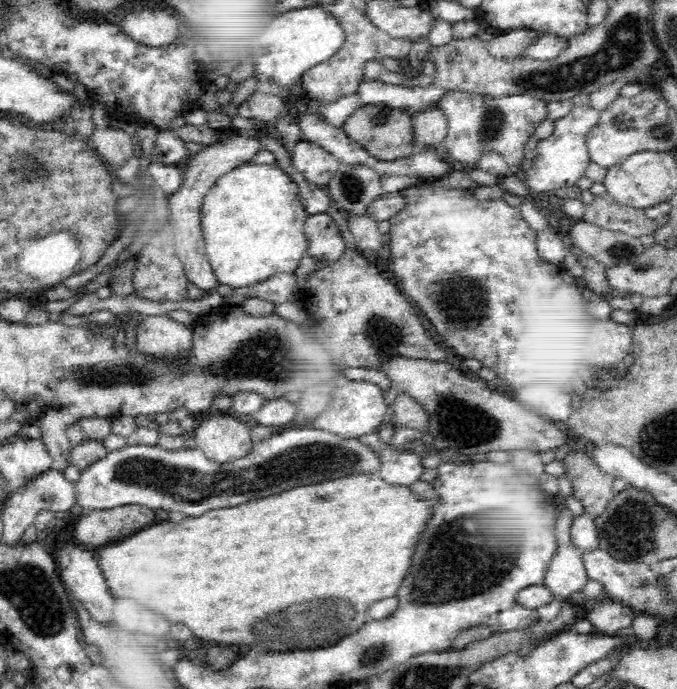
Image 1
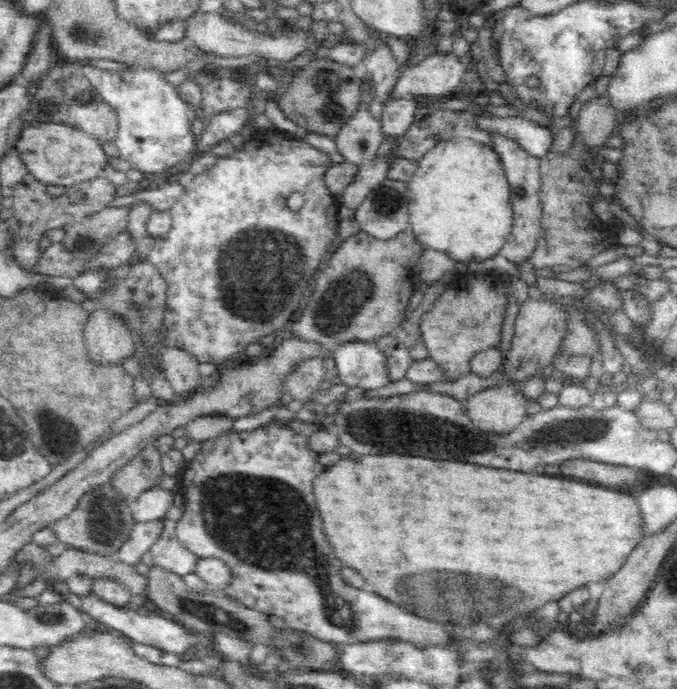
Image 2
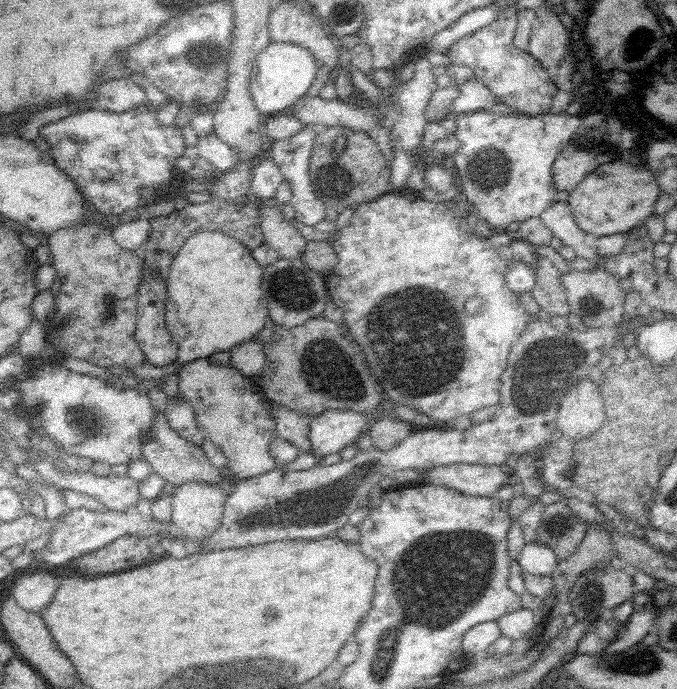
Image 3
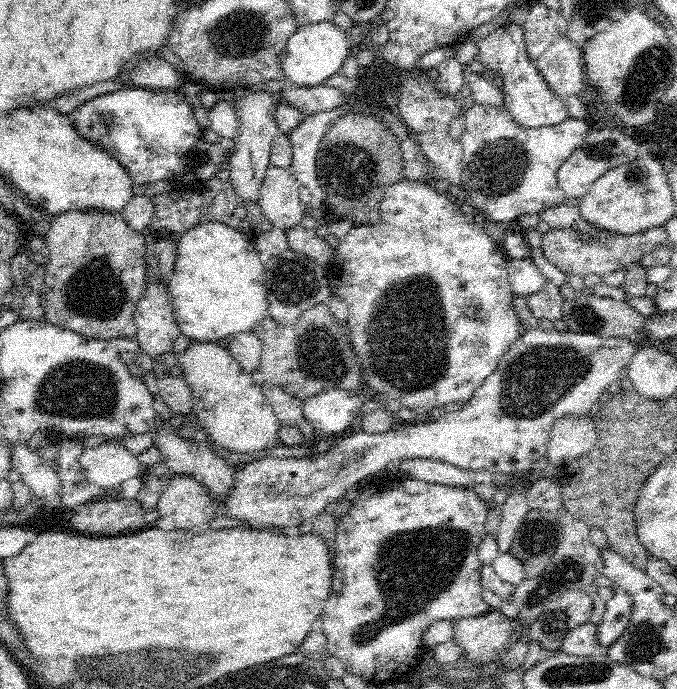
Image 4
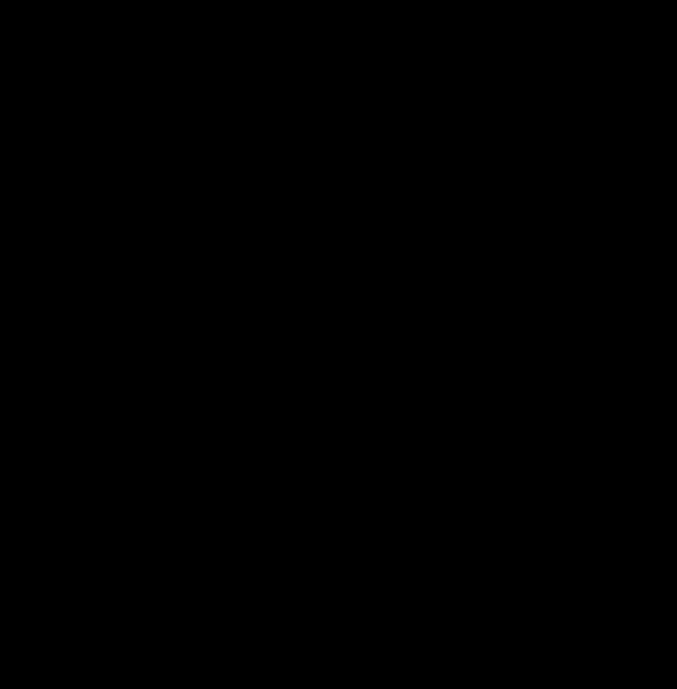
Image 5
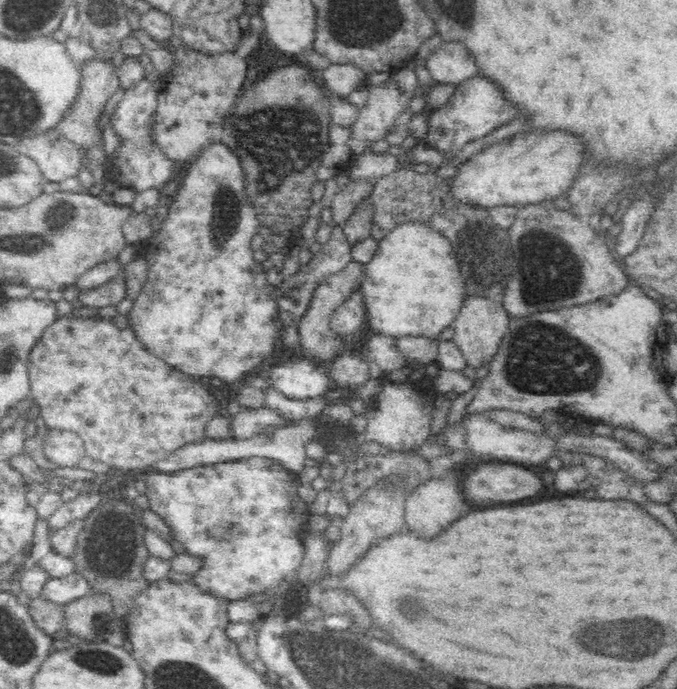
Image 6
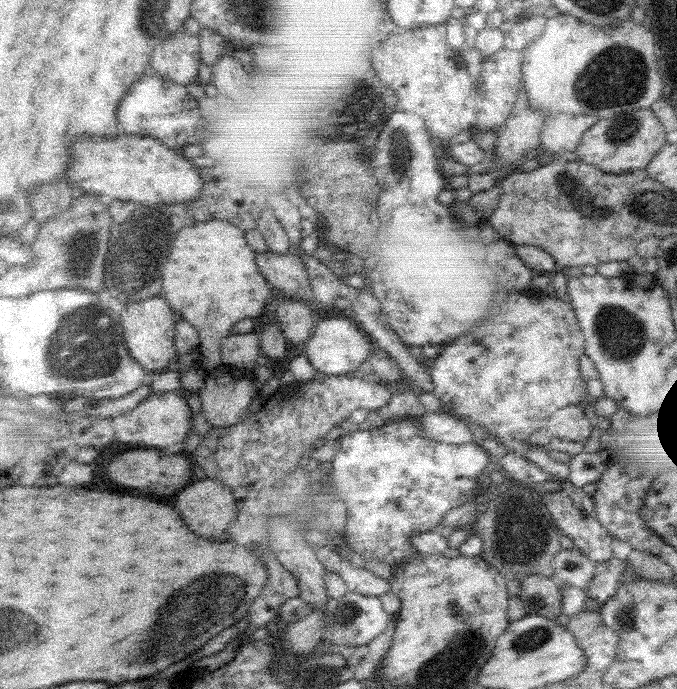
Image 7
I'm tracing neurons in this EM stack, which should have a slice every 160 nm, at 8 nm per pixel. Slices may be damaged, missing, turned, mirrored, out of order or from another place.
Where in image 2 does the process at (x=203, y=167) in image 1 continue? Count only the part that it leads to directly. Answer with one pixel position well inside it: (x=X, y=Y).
(x=522, y=170)

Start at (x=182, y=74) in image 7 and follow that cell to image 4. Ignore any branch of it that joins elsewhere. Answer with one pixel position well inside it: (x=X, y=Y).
(x=154, y=73)

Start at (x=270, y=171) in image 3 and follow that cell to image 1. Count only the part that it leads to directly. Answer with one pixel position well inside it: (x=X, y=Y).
(x=316, y=164)

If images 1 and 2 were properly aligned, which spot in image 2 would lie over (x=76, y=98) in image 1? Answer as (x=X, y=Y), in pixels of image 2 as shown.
(x=632, y=53)

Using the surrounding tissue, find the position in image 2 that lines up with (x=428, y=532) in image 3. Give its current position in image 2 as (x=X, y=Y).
(x=270, y=468)

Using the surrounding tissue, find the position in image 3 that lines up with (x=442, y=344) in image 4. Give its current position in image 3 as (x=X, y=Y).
(x=445, y=349)

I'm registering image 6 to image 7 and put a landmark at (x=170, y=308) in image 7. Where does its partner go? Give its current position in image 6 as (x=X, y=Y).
(x=459, y=325)

